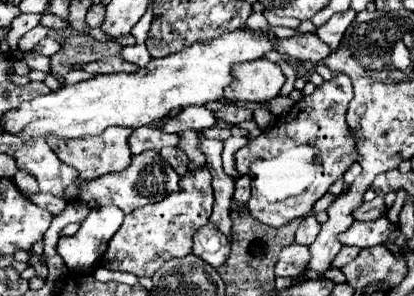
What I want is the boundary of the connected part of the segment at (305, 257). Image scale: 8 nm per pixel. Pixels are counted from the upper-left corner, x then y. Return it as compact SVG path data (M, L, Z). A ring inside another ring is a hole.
M292 244L292 246L288 246L288 248L284 248L280 252L280 258L278 258L276 266L274 266L274 272L276 272L276 276L298 278L306 270L308 260L310 260L308 246Z

